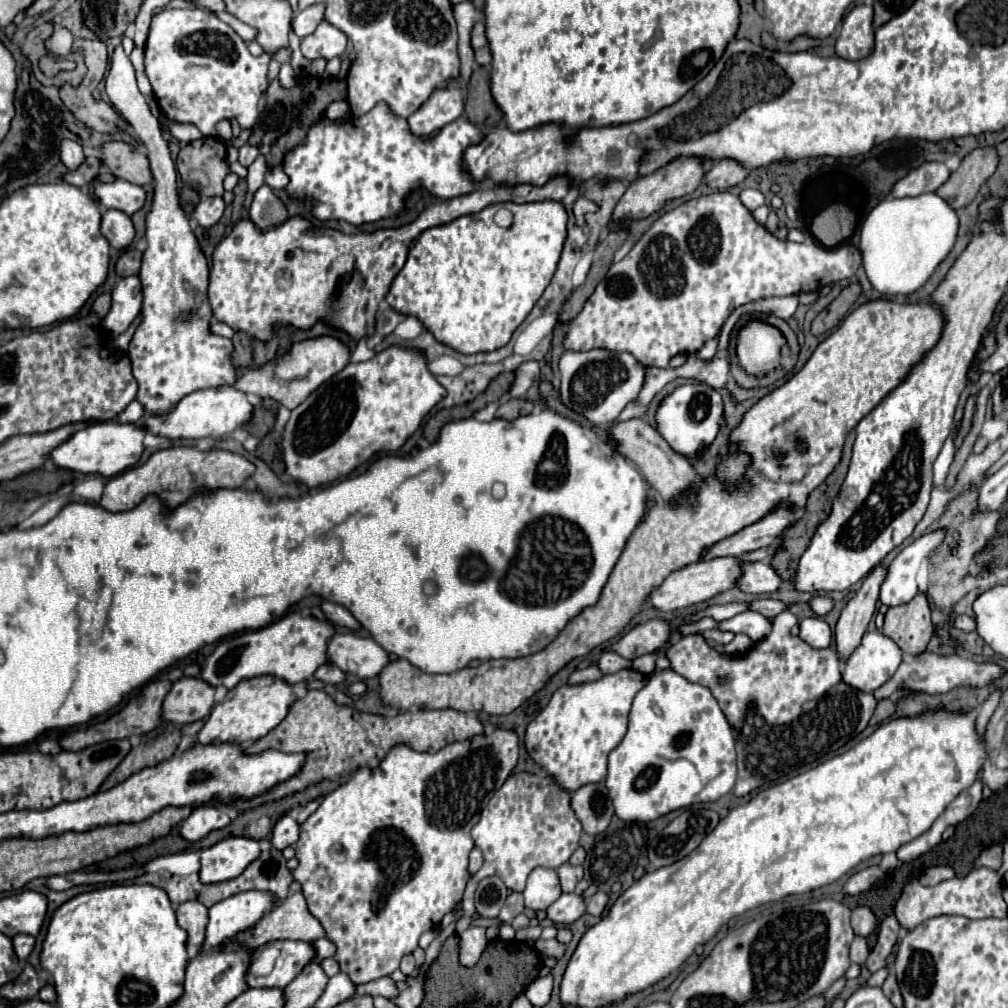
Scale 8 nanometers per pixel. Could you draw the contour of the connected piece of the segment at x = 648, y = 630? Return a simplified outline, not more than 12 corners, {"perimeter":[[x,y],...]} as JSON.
{"perimeter":[[663,619],[637,625],[609,649],[635,659],[663,647],[671,627]]}

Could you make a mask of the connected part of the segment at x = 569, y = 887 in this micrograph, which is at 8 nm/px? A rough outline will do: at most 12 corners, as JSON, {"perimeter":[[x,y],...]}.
{"perimeter":[[563,863],[557,869],[563,893],[583,879],[583,867]]}

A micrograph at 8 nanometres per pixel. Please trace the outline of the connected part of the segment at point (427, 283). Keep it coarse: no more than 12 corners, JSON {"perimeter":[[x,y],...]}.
{"perimeter":[[559,201],[427,229],[385,299],[459,353],[505,347],[553,279]]}

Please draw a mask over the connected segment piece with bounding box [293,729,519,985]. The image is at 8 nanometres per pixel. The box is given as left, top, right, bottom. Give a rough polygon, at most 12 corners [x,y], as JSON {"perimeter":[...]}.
{"perimeter":[[519,741],[397,745],[295,843],[359,983],[461,901]]}

